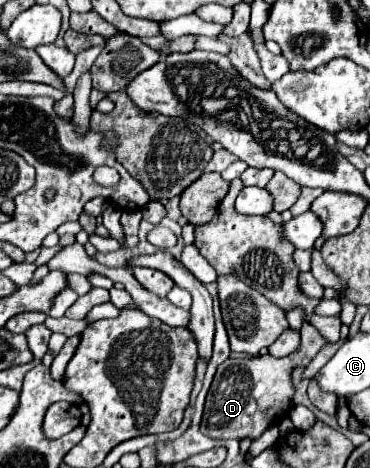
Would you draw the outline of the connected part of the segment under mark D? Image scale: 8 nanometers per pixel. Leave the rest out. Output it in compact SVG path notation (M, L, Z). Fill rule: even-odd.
M311 326L301 328L301 346L295 354L285 358L273 358L269 354L255 358L227 358L215 372L213 384L205 400L205 412L201 420L201 432L209 438L259 438L269 424L279 422L293 406L291 370L305 366L327 342Z

